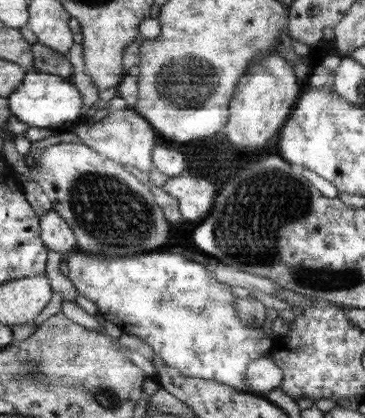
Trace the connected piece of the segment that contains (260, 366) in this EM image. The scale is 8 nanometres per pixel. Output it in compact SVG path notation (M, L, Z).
M264 357L249 364L248 382L253 392L266 395L274 388L279 388L283 381L282 369L272 357Z

